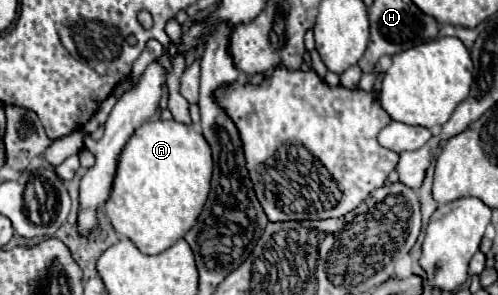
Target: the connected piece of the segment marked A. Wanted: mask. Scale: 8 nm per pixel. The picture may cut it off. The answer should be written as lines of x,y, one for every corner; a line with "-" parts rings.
175,120
145,122
127,140
119,156
109,198
103,204
105,214
111,220
111,226
115,228
117,234
129,238
143,254
159,254
167,250
177,240
181,240
185,232
189,232
189,228
195,224
197,216
201,214
201,208
209,194
211,168
213,168
211,148
195,126
185,126

